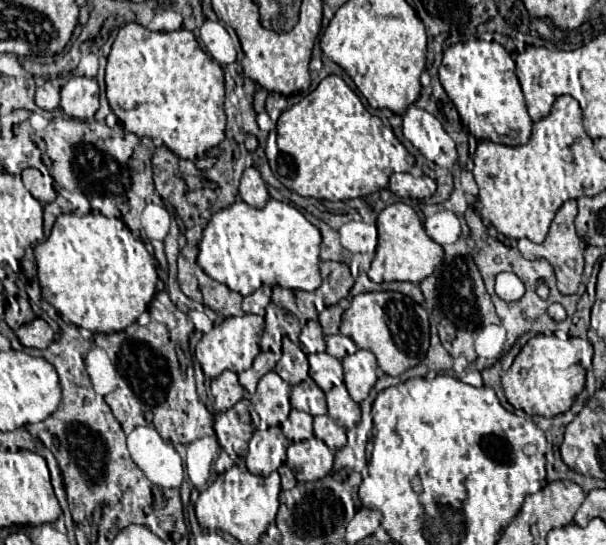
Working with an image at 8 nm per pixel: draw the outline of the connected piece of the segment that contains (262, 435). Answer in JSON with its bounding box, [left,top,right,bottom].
[245,426,289,476]

